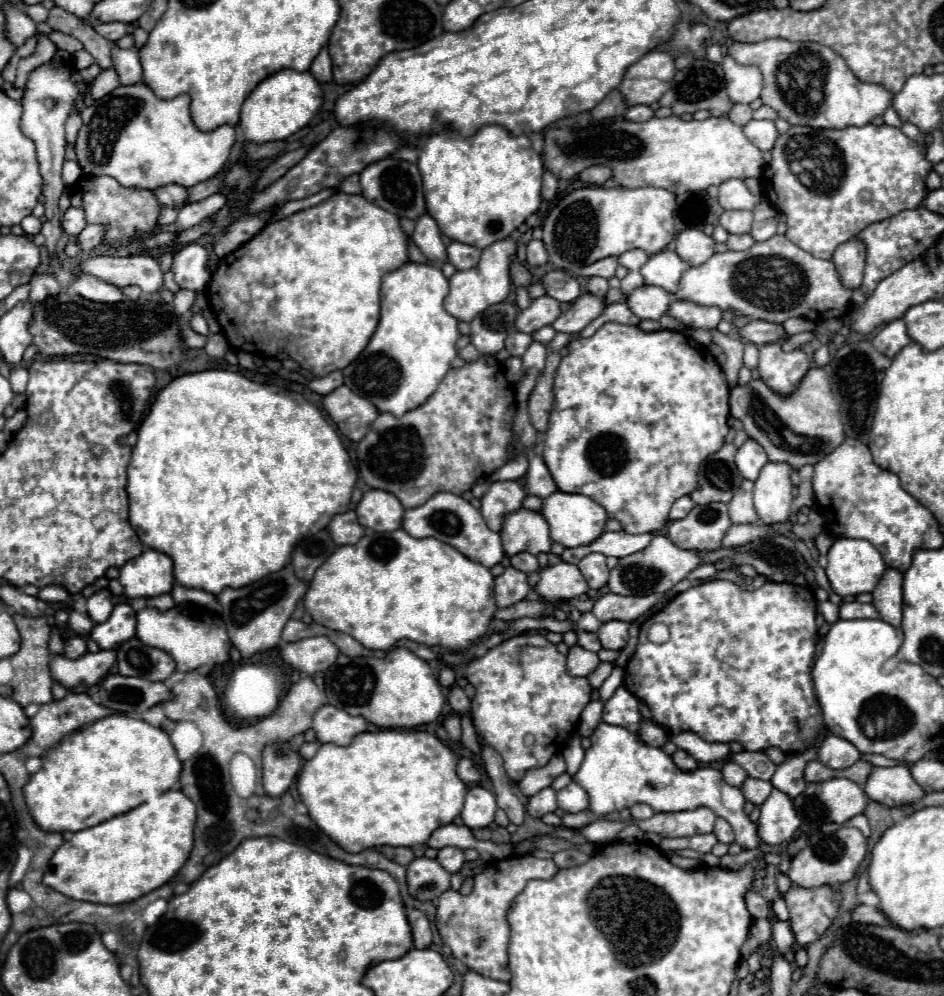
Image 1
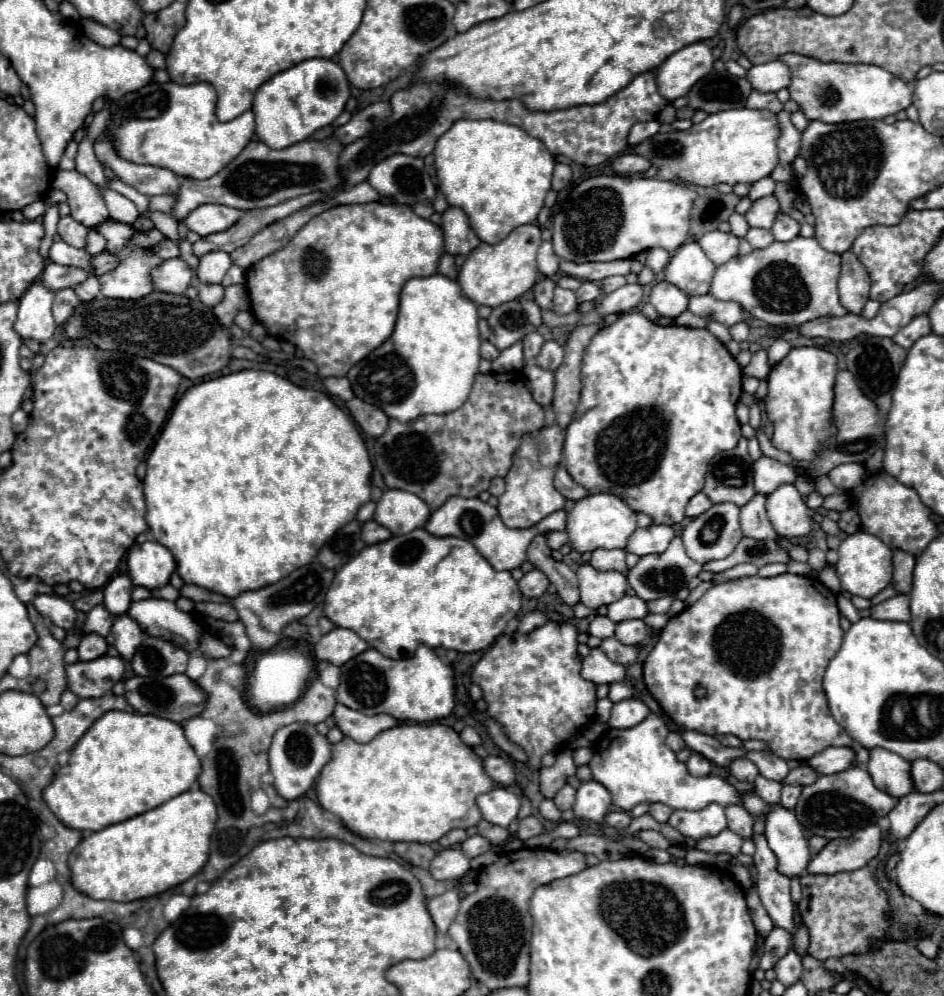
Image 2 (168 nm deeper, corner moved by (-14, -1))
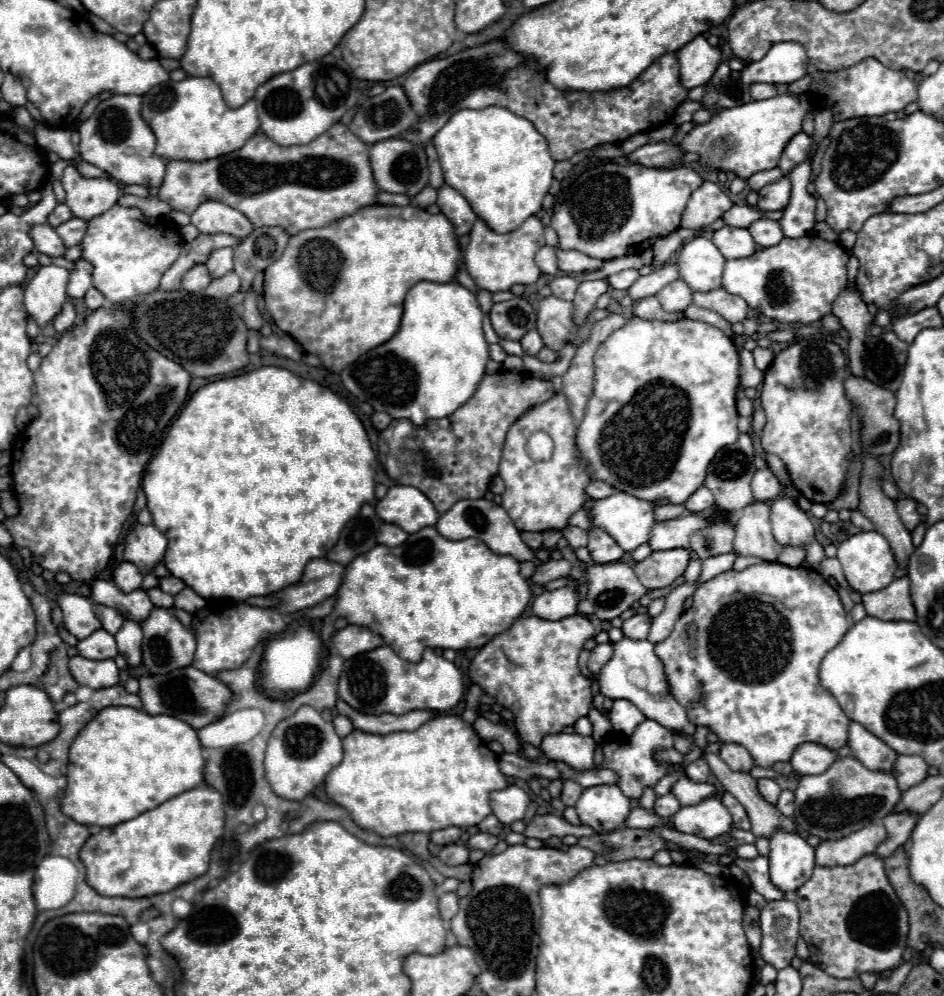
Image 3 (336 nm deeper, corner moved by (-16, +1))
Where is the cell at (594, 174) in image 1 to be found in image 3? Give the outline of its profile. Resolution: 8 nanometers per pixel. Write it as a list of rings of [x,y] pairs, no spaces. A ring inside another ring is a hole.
[[[648,143],[628,155],[630,163],[638,163],[644,167],[672,167],[678,159],[682,159],[682,151],[672,143]]]

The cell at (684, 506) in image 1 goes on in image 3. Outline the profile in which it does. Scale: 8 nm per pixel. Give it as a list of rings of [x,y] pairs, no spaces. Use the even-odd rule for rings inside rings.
[[[700,487],[698,491],[694,491],[688,497],[688,501],[684,505],[690,513],[702,513],[714,505],[714,495],[708,491],[708,487]]]

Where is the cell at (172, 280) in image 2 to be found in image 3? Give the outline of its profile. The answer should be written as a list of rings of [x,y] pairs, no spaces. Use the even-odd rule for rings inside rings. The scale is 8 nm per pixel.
[[[196,265],[192,269],[188,269],[182,277],[182,289],[184,291],[202,291],[208,283],[210,283],[210,275],[206,265]]]

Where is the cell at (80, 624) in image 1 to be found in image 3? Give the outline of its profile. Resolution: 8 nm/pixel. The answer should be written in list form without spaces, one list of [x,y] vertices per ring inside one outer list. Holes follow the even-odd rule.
[[[96,605],[94,607],[94,611],[96,611],[96,617],[100,619],[100,623],[102,623],[102,629],[106,629],[108,633],[116,633],[120,627],[122,627],[122,621],[124,621],[124,617],[116,611],[116,609],[112,609],[112,607],[106,607],[106,605]]]

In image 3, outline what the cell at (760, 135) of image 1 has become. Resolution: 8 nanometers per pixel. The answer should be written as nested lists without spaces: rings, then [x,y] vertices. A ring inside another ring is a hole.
[[[800,131],[800,133],[796,133],[796,135],[788,141],[788,145],[784,147],[782,157],[780,157],[780,163],[778,163],[778,169],[786,175],[794,165],[802,163],[802,161],[806,159],[806,155],[808,155],[810,143],[812,143],[810,135],[802,133],[802,131]]]

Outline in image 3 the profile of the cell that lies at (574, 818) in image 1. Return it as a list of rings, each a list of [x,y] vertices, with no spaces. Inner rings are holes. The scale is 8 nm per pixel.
[[[636,807],[636,809],[630,811],[628,823],[624,823],[624,827],[644,827],[644,829],[650,829],[650,827],[660,827],[660,825],[664,825],[664,821],[666,821],[666,819],[658,817],[656,813]]]

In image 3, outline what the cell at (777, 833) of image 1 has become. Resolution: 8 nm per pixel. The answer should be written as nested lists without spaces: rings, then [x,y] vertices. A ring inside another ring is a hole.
[[[778,829],[770,837],[770,879],[784,893],[802,887],[814,869],[814,849],[798,831]]]

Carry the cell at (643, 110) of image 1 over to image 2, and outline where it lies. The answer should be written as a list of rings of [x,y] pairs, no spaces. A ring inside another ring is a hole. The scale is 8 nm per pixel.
[[[642,121],[642,123],[636,123],[636,125],[630,129],[630,135],[628,135],[628,145],[636,147],[636,145],[640,145],[642,141],[650,139],[652,135],[656,135],[658,131],[660,131],[658,121]]]

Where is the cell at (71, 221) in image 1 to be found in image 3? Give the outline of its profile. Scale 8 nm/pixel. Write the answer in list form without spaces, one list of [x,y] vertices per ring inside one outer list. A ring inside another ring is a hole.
[[[72,165],[64,169],[60,181],[66,191],[66,205],[74,217],[84,221],[102,215],[120,197],[120,187],[114,179],[88,179]]]

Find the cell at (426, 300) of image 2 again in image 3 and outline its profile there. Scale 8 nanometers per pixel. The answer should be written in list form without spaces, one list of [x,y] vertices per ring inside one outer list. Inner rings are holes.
[[[418,281],[404,299],[404,315],[396,335],[348,365],[342,371],[342,383],[354,397],[370,403],[374,411],[384,411],[394,419],[408,419],[414,425],[422,425],[426,419],[448,417],[472,397],[484,377],[488,343],[482,331],[482,317],[484,315],[478,307],[476,293],[468,291],[460,283]]]

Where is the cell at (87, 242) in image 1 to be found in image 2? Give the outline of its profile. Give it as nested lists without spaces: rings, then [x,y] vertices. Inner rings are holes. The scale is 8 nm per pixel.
[[[156,195],[156,197],[150,199],[150,209],[154,209],[154,211],[170,213],[170,205],[174,205],[174,197],[172,195]]]

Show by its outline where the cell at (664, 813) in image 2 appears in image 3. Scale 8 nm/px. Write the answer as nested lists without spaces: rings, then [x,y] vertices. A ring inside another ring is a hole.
[[[672,793],[662,795],[662,797],[656,799],[654,811],[656,811],[656,815],[660,815],[660,817],[664,817],[664,819],[670,819],[678,809],[680,809],[680,803],[678,803],[678,799],[676,799]]]

